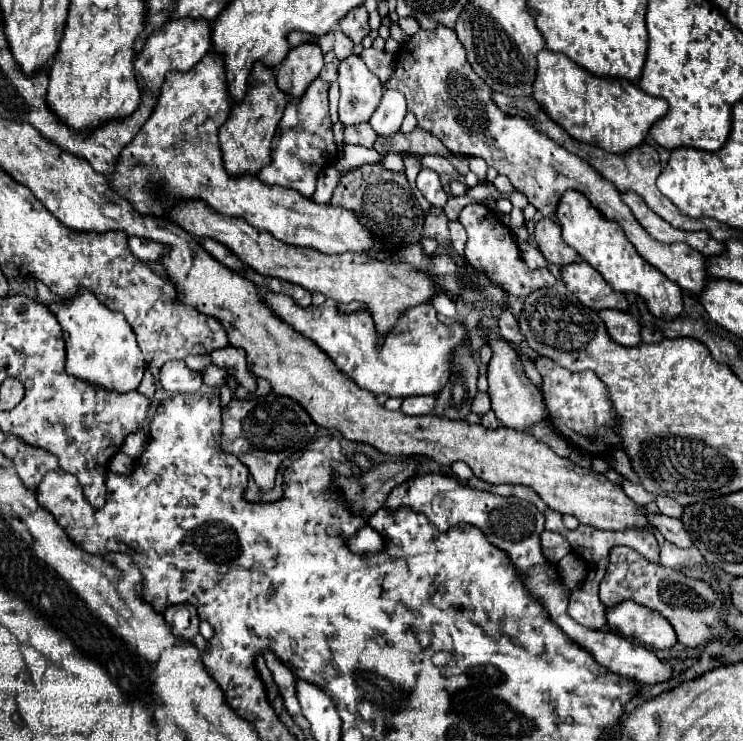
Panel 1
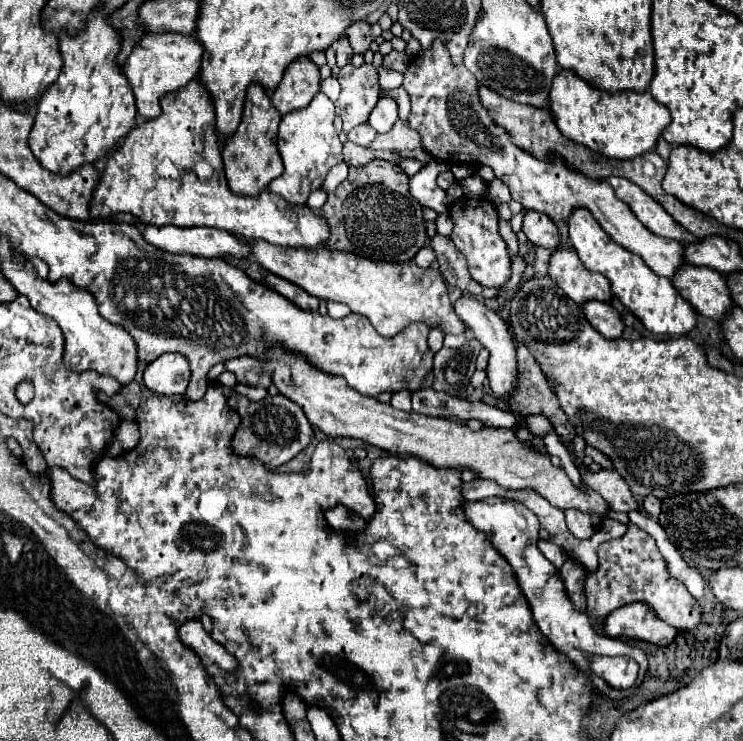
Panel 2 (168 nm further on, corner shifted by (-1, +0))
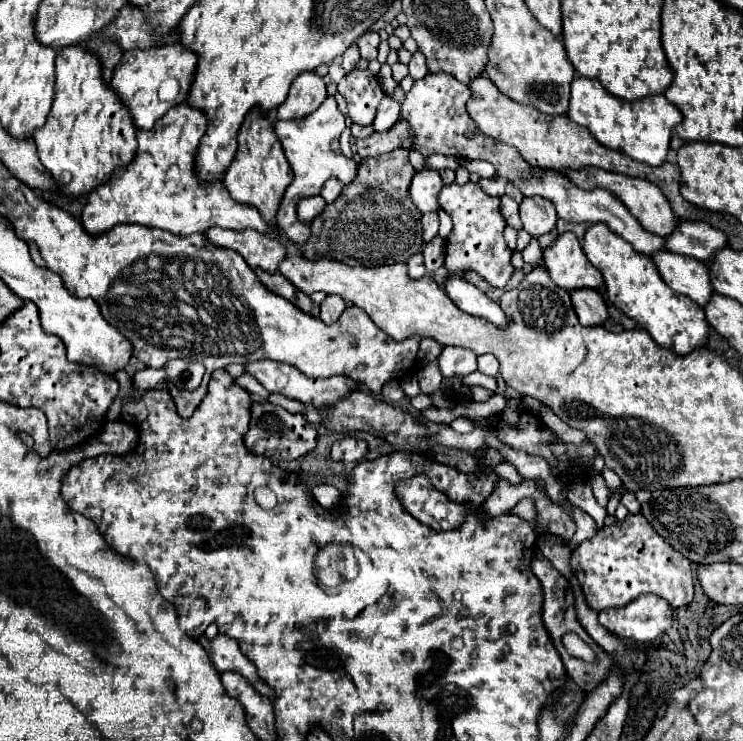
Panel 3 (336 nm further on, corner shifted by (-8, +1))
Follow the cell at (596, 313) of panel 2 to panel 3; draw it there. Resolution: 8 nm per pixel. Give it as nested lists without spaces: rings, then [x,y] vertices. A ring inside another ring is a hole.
[[[578,289],[570,293],[576,315],[580,317],[580,323],[584,325],[604,325],[610,315],[608,315],[608,307],[606,301],[602,299],[602,295],[594,289]]]

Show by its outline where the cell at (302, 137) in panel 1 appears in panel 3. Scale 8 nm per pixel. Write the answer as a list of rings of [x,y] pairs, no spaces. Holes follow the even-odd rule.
[[[328,97],[314,113],[310,113],[308,117],[302,117],[302,119],[290,119],[290,121],[276,121],[274,129],[276,129],[276,135],[284,147],[284,153],[286,153],[286,159],[292,167],[292,173],[294,173],[294,181],[288,185],[282,201],[280,201],[280,209],[278,209],[278,215],[276,215],[276,223],[278,227],[298,245],[304,245],[310,237],[310,223],[304,223],[298,219],[296,215],[296,205],[310,197],[310,195],[318,195],[324,181],[330,179],[330,177],[338,177],[342,181],[342,185],[348,185],[348,181],[352,181],[352,177],[356,177],[356,169],[358,165],[344,157],[342,153],[334,153],[330,149],[332,141],[334,139],[340,139],[342,131],[346,129],[346,123],[344,123],[344,115],[340,113],[338,109],[338,103],[334,97]]]

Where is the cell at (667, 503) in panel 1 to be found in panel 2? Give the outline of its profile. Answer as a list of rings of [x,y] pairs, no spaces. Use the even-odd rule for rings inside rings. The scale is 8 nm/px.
[[[645,496],[641,506],[643,506],[643,510],[645,510],[651,518],[657,518],[659,512],[661,512],[661,502],[659,502],[659,498],[655,498],[655,496]]]

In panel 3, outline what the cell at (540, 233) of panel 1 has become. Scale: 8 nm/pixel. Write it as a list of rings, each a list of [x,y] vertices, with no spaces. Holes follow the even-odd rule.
[[[524,197],[520,203],[520,219],[532,237],[550,233],[558,221],[554,205],[544,197]]]

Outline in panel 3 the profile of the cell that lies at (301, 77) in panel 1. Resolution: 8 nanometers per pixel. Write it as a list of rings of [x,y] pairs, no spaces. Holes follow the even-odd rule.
[[[314,71],[300,73],[292,85],[286,101],[278,107],[278,119],[300,119],[316,111],[326,99],[326,85]]]

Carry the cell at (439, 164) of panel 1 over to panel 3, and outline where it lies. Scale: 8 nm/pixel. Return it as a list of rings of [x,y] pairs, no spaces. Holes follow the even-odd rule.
[[[502,177],[498,179],[480,179],[478,185],[484,189],[484,193],[488,195],[494,195],[494,197],[502,197],[504,195],[504,189],[506,189],[506,183]]]

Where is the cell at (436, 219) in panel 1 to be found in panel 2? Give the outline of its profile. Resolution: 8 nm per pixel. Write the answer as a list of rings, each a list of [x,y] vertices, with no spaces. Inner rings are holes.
[[[437,234],[431,240],[431,248],[435,250],[435,256],[437,256],[439,270],[441,270],[443,278],[451,286],[457,286],[463,292],[467,292],[471,296],[481,296],[481,298],[495,298],[499,294],[499,288],[485,288],[471,278],[471,274],[467,270],[465,256],[459,254],[459,250],[451,244],[451,238]]]

